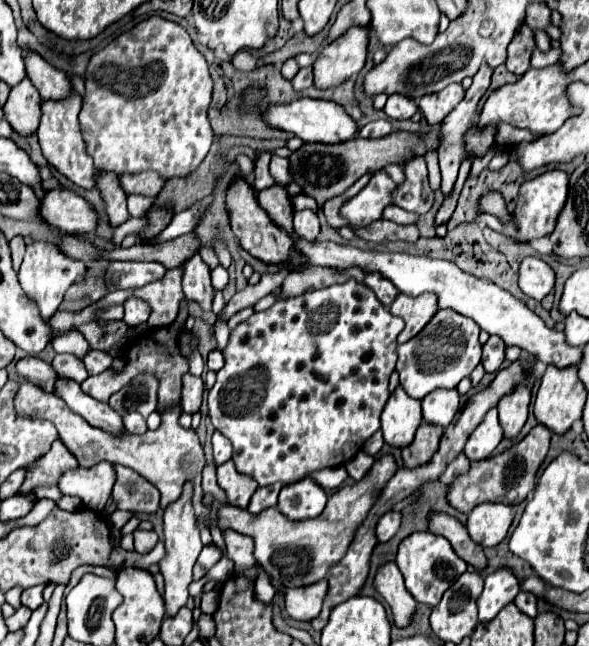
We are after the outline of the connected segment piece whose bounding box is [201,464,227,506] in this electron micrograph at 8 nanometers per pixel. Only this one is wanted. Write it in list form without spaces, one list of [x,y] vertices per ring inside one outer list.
[[[213,464],[213,466],[205,466],[201,488],[203,488],[205,494],[211,494],[211,496],[221,504],[221,506],[227,504],[227,496],[225,496],[225,492],[219,488],[217,478],[215,478],[215,464]]]

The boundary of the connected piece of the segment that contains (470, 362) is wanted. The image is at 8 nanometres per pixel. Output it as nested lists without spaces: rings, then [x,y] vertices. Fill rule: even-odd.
[[[437,310],[435,316],[429,320],[429,324],[417,336],[413,336],[409,342],[405,342],[397,348],[397,354],[399,354],[397,372],[399,372],[405,392],[409,396],[421,400],[425,394],[429,394],[435,388],[455,388],[481,362],[479,332],[481,332],[481,328],[471,318],[459,316],[459,312],[455,312],[455,310]]]

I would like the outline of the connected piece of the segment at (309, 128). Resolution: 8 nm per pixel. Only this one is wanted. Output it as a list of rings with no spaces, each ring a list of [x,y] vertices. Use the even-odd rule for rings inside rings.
[[[301,98],[291,104],[273,104],[265,112],[265,120],[273,128],[281,128],[287,132],[297,134],[303,142],[325,142],[335,144],[343,140],[353,140],[359,136],[359,126],[355,120],[351,120],[343,106],[331,102],[331,100],[313,100],[313,98]]]

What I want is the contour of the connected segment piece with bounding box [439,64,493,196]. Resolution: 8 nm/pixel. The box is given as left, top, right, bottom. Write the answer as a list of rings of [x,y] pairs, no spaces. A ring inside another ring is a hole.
[[[483,64],[473,76],[473,84],[465,92],[465,98],[455,106],[455,110],[443,120],[439,132],[439,164],[441,164],[441,190],[445,196],[451,194],[451,188],[457,180],[459,164],[463,160],[463,136],[467,128],[473,128],[477,116],[477,104],[485,90],[489,88],[493,68]]]

